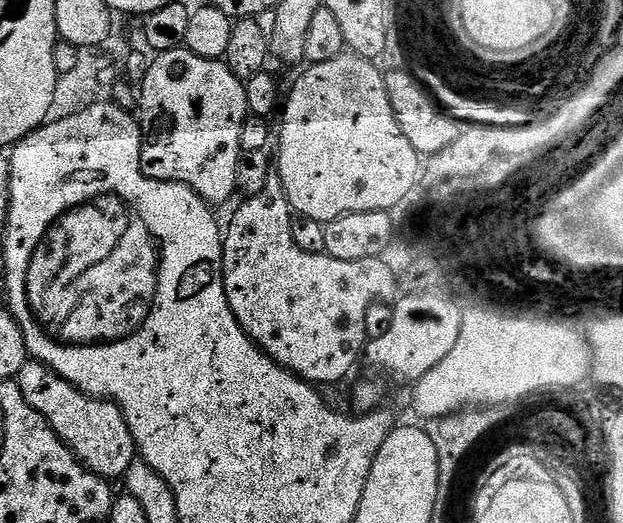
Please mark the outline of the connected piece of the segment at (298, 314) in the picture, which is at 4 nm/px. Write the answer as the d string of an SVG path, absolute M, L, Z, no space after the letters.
M272 173L266 188L258 192L258 196L244 198L241 206L237 208L232 223L226 226L224 234L224 287L226 288L226 300L230 300L230 308L238 320L238 324L249 334L257 346L261 346L279 366L286 368L291 374L296 374L306 382L321 384L320 382L340 382L356 366L356 361L361 361L366 350L366 343L369 341L368 334L368 309L372 306L375 298L391 303L398 294L398 281L396 273L387 267L379 258L367 258L366 260L338 260L331 258L329 254L311 254L302 252L298 244L294 244L294 228L292 220L294 211L288 204L288 197L280 183L279 173Z

